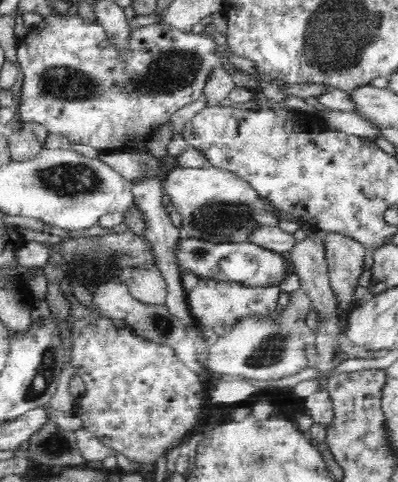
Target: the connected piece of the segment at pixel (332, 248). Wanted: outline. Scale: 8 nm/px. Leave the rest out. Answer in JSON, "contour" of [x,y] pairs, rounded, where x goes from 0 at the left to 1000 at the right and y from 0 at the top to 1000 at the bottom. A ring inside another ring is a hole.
{"contour":[[[822,483],[817,496],[829,595],[847,616],[852,643],[874,656],[902,629],[889,618],[889,604],[915,562],[915,529],[922,521],[864,485]]]}

